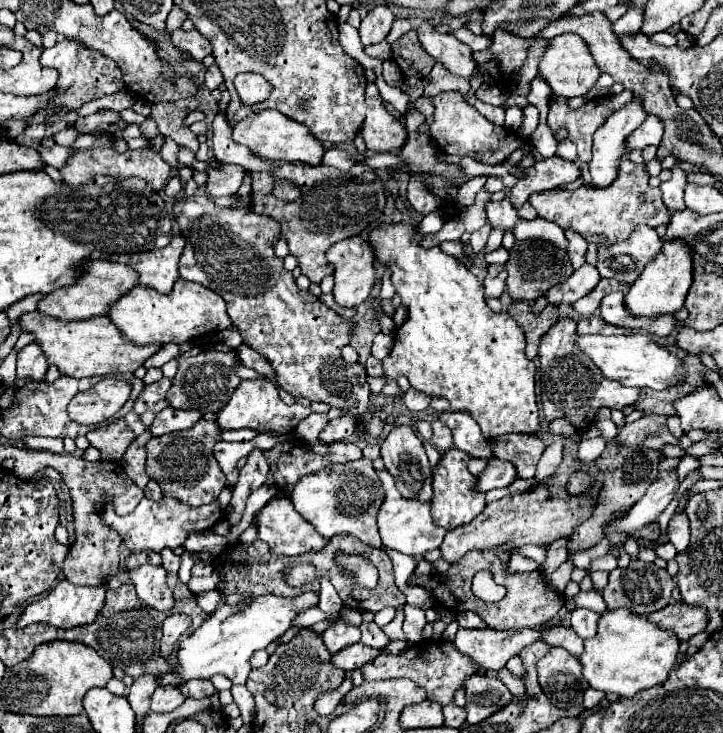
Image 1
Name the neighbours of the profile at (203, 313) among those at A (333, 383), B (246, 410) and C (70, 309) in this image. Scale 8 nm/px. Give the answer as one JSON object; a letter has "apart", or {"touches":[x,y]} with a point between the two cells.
{"A":{"touches":[212,291]},"B":"apart","C":{"touches":[121,297]}}

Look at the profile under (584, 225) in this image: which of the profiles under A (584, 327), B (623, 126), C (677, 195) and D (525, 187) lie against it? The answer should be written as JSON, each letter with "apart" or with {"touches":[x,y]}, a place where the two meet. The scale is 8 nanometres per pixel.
{"A":"apart","B":{"touches":[613,181]},"C":{"touches":[664,202]},"D":{"touches":[540,192]}}

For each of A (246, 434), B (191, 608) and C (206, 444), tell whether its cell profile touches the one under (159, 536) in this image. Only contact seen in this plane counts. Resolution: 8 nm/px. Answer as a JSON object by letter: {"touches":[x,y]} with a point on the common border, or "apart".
{"A":"apart","B":"apart","C":{"touches":[187,503]}}

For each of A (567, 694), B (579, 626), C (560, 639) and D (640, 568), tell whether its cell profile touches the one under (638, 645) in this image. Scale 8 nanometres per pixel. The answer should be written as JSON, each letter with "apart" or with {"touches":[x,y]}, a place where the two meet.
{"A":{"touches":[582,672]},"B":{"touches":[596,630]},"C":{"touches":[583,647]},"D":{"touches":[628,609]}}

